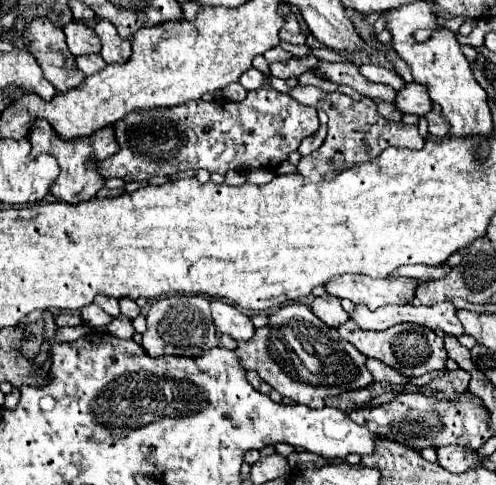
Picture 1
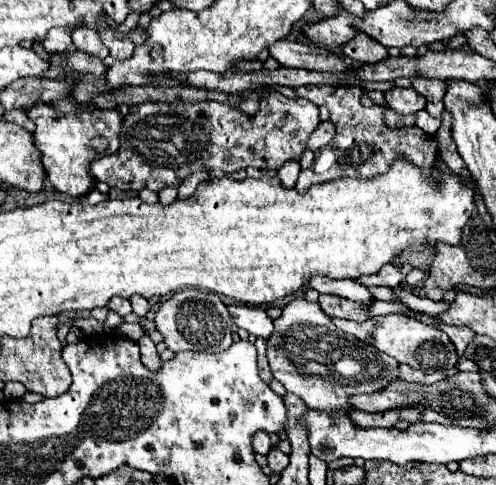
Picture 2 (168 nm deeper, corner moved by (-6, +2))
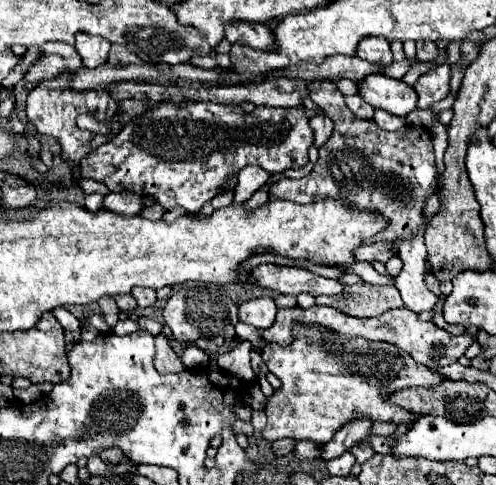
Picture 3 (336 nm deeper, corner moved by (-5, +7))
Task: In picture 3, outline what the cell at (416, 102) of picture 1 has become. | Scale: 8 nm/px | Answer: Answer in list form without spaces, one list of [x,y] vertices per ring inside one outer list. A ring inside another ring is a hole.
[[[384,74],[364,76],[358,82],[358,94],[374,108],[382,108],[394,116],[406,116],[416,110],[416,92],[402,80],[388,78]]]

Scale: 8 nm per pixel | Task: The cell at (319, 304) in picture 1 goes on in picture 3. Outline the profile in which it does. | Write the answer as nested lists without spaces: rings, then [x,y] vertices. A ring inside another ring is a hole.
[[[366,282],[346,286],[344,292],[338,296],[330,296],[330,298],[318,296],[316,304],[332,306],[348,316],[358,316],[358,318],[380,316],[386,310],[404,306],[402,296],[394,284],[374,286],[374,284],[366,284]]]

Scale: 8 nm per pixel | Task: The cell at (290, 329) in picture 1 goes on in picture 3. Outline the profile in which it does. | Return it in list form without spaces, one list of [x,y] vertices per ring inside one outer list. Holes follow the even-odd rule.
[[[318,326],[298,328],[298,336],[290,346],[266,344],[262,358],[282,382],[266,402],[268,424],[262,434],[272,442],[288,436],[324,446],[344,424],[356,418],[412,426],[420,416],[386,402],[386,398],[402,388],[432,388],[446,380],[446,376],[414,362],[408,352],[390,342],[346,340],[346,336],[336,336]]]

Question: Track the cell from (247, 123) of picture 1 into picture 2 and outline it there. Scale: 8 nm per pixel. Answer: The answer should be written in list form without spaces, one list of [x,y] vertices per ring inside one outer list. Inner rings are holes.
[[[277,91],[265,93],[259,101],[259,111],[251,117],[243,111],[221,105],[217,101],[199,101],[199,103],[139,103],[129,107],[129,113],[123,117],[121,129],[121,147],[113,155],[103,155],[91,163],[91,173],[97,181],[107,183],[117,189],[151,189],[161,191],[165,185],[181,185],[185,177],[203,169],[221,169],[233,173],[247,167],[259,169],[281,169],[285,161],[299,161],[301,153],[307,147],[307,139],[313,129],[321,123],[319,107],[307,99],[289,99]]]

